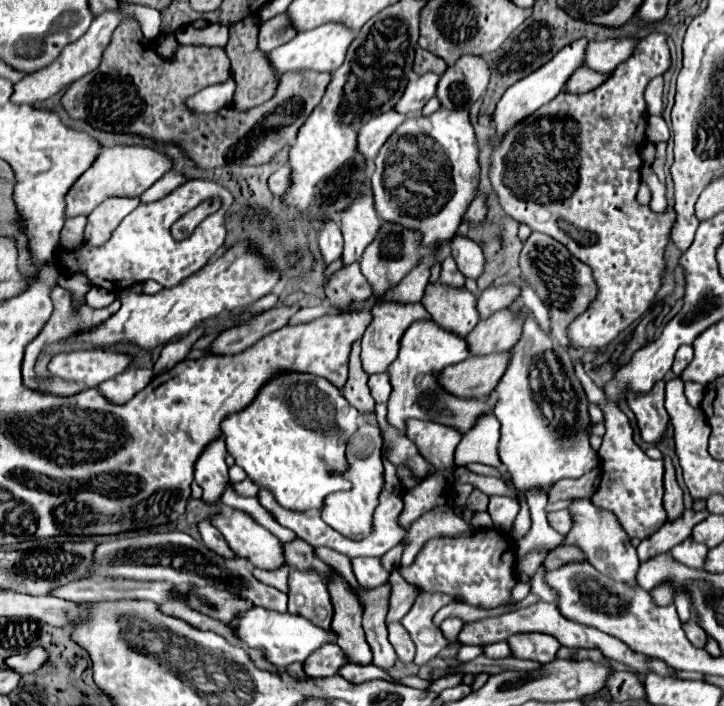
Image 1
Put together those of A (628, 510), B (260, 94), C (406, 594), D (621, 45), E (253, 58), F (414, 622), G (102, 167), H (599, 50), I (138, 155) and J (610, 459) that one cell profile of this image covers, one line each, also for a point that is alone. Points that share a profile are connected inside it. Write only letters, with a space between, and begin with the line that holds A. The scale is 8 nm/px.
A J
B E
C
D H
F
G I

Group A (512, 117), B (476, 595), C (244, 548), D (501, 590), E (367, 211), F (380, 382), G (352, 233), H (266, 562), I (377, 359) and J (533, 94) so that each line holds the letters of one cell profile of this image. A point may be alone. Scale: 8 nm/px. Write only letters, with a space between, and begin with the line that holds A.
A J
B D
C H
E G
F
I

